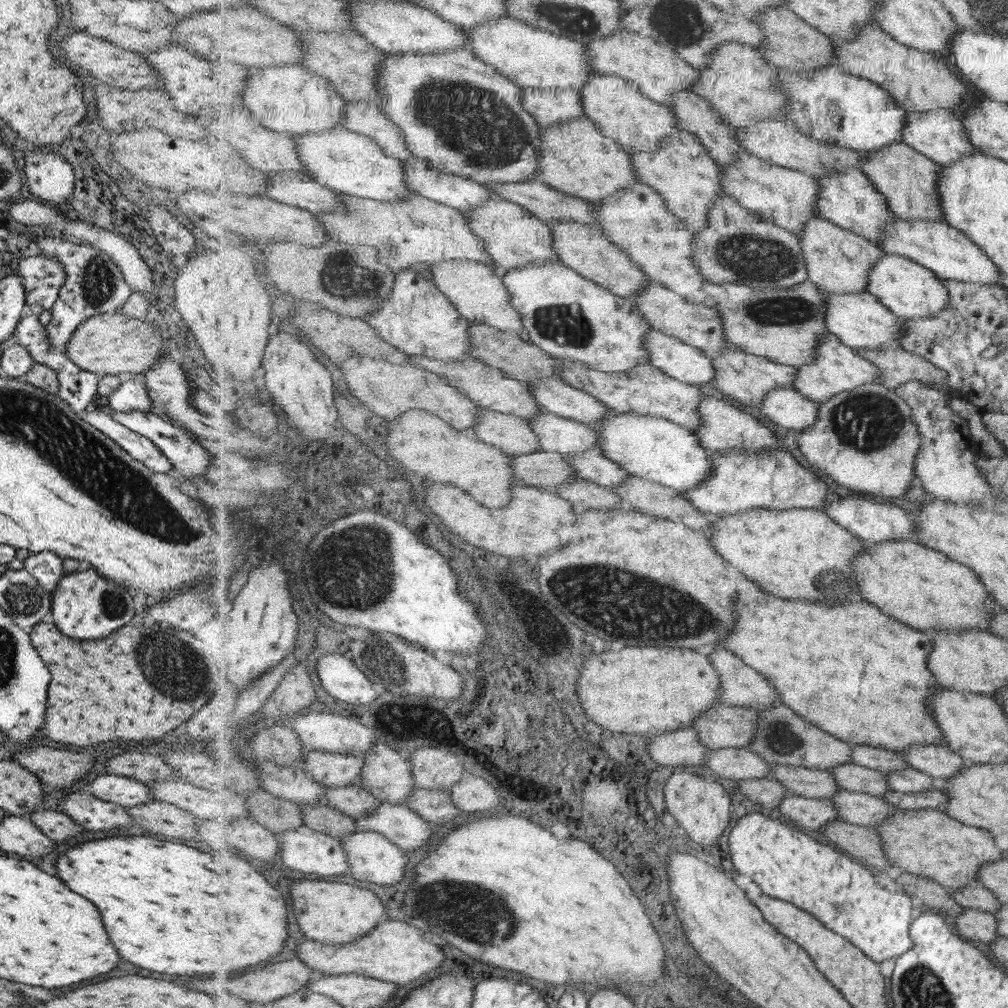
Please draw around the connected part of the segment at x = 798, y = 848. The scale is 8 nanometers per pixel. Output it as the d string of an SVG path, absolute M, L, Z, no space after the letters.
M764 812L747 813L741 817L731 829L728 842L734 868L740 874L750 876L762 893L793 903L814 914L826 927L864 950L864 954L873 959L873 962L897 959L914 947L915 942L910 930L918 911L913 908L911 896L908 896L907 892L899 894L887 890L885 886L879 886L875 875L855 858L846 856L843 850L821 844L785 821L769 818L767 813L764 816Z

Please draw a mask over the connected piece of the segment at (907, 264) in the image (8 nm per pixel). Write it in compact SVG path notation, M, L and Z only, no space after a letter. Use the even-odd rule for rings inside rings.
M886 254L880 258L869 273L867 292L874 294L903 320L925 319L939 314L950 304L949 289L930 268L898 254Z

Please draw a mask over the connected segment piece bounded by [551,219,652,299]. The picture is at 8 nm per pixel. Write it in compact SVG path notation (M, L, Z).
M555 219L551 222L551 226L554 232L554 247L559 260L579 274L593 279L616 295L628 299L638 296L648 286L648 283L651 283L651 276L636 265L623 249L619 249L606 238L601 225Z

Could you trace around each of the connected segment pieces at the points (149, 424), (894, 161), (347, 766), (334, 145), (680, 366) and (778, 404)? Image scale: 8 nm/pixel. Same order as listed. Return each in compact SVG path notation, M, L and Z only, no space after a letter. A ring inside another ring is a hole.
M113 411L110 415L119 424L150 440L167 457L172 466L172 473L181 481L191 477L203 476L208 464L212 463L212 459L216 458L211 456L192 436L189 436L184 431L184 428L164 421L149 411Z
M896 142L881 150L867 153L861 170L869 175L873 184L883 193L898 218L944 222L942 198L938 188L942 179L942 165L905 143Z
M307 749L301 766L317 782L327 787L360 784L364 759L347 753L330 753Z
M345 126L299 135L297 152L306 166L310 180L335 189L342 194L376 201L405 200L414 194L408 185L404 162L385 154L370 136L356 133Z
M652 329L648 334L648 344L646 344L646 347L650 352L649 364L660 368L665 374L690 385L704 385L714 382L717 369L711 352L691 346L680 338L655 329Z
M781 387L772 390L758 408L782 430L794 429L801 432L816 423L820 405L795 388Z

